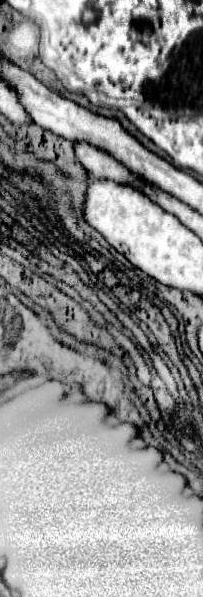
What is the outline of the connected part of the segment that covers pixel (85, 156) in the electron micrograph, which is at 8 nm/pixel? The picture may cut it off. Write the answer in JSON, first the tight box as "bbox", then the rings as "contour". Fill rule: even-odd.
{"bbox":[75,143,141,185],"contour":[[[75,143],[75,155],[79,163],[95,177],[99,179],[111,179],[121,185],[135,185],[141,181],[139,175],[131,173],[127,167],[123,167],[119,161],[111,159],[109,153],[103,153],[101,149],[87,145],[87,143]]]}

